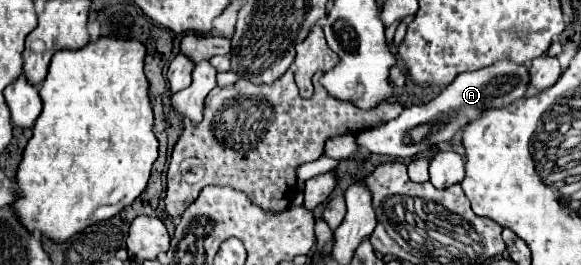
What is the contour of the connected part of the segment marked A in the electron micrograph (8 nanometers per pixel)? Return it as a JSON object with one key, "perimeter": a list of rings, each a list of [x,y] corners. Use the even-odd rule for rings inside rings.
{"perimeter":[[[507,60],[495,62],[475,72],[463,72],[431,102],[405,108],[395,120],[389,120],[379,128],[363,130],[357,134],[357,138],[369,138],[369,150],[377,154],[389,154],[399,158],[415,156],[437,146],[439,142],[449,142],[455,132],[483,116],[489,108],[505,108],[505,104],[523,98],[523,94],[527,92],[527,84],[527,66]]]}

